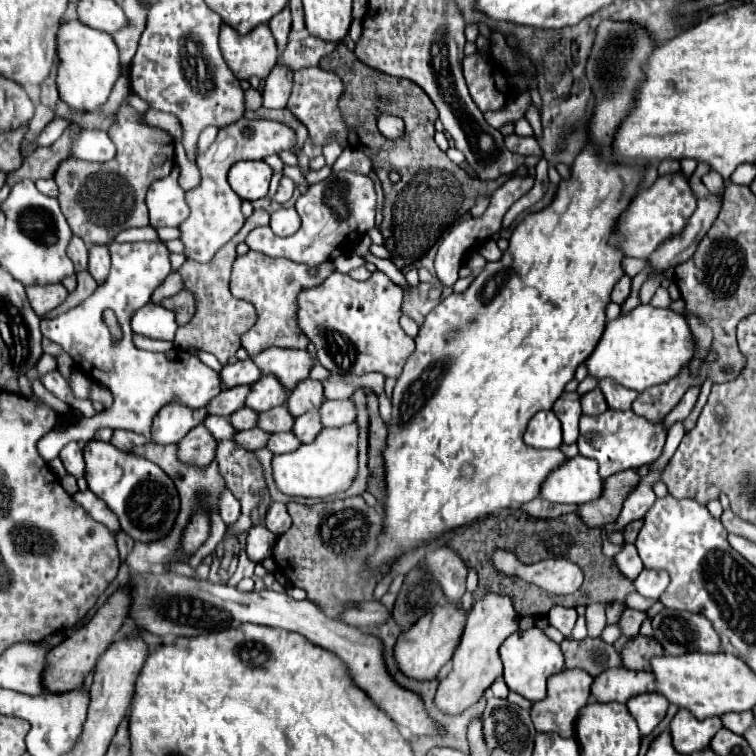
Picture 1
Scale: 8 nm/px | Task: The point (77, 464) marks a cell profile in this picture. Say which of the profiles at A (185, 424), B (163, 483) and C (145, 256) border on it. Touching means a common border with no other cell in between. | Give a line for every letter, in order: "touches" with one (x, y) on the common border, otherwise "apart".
A: apart
B: touches (84, 462)
C: touches (65, 444)

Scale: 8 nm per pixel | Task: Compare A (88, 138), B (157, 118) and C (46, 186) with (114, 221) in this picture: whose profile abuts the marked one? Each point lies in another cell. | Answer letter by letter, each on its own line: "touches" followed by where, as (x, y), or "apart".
A: touches (100, 162)
B: touches (155, 127)
C: touches (57, 185)

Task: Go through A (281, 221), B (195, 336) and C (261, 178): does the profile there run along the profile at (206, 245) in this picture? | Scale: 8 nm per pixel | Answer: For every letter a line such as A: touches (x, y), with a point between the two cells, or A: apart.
A: apart
B: touches (219, 248)
C: touches (229, 170)

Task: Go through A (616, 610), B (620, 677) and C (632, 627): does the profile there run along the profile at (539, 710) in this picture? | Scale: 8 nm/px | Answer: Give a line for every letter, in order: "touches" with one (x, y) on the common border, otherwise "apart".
A: apart
B: touches (590, 687)
C: apart

